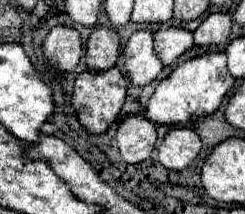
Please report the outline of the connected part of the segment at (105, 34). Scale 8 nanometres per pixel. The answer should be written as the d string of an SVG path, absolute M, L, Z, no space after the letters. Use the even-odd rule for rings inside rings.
M94 27L86 43L86 63L90 71L106 71L116 65L120 35L108 27Z

